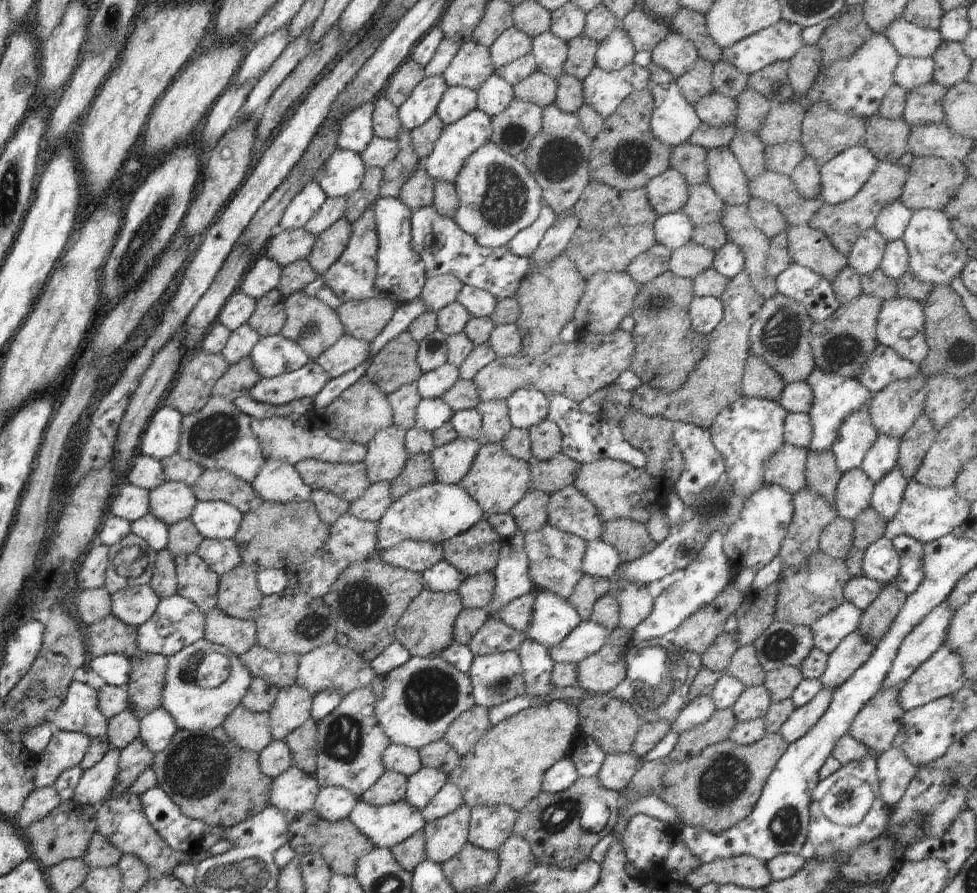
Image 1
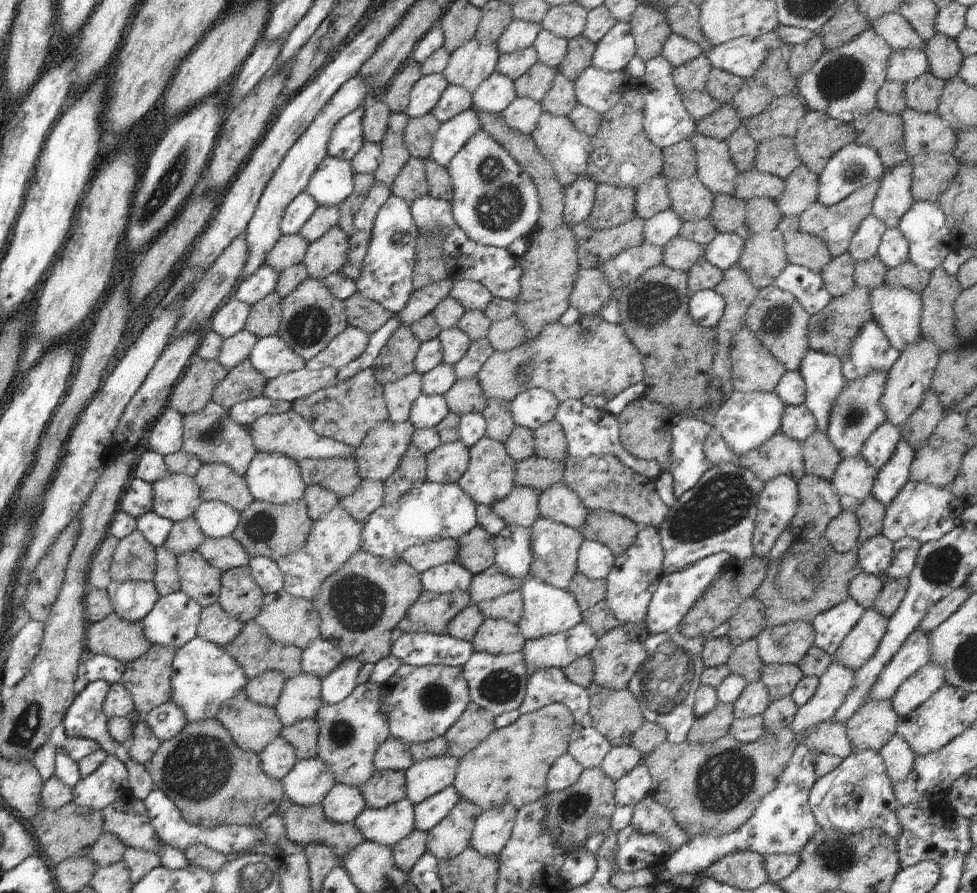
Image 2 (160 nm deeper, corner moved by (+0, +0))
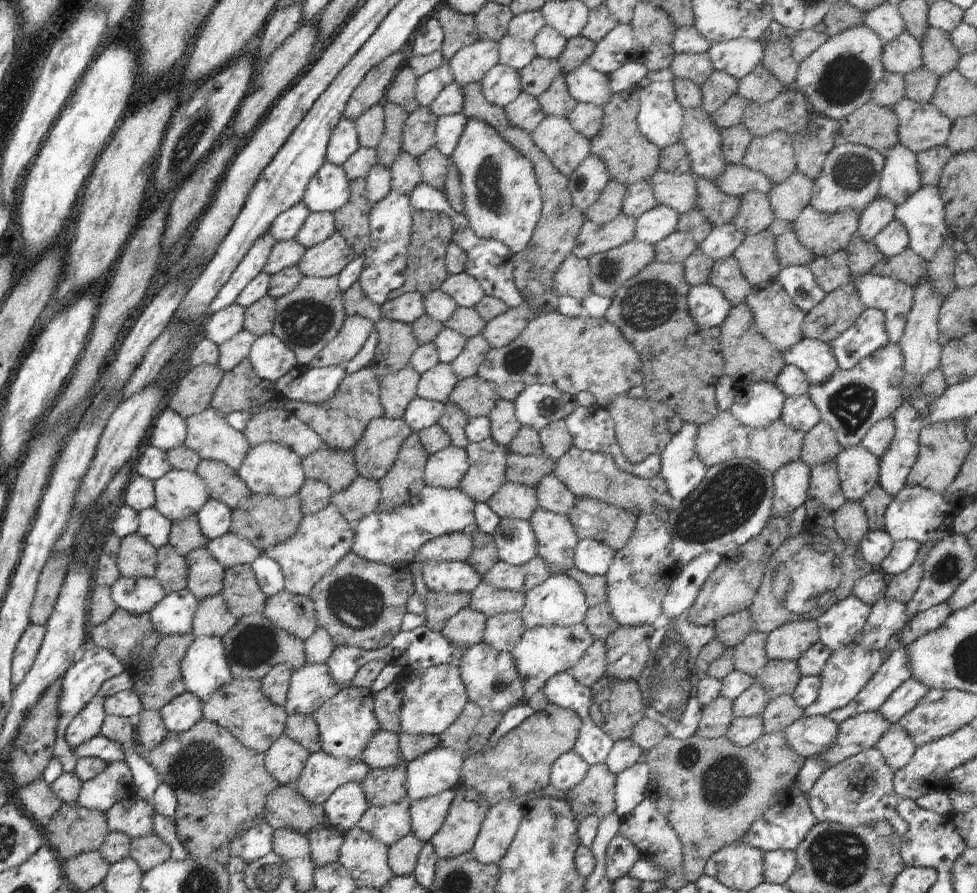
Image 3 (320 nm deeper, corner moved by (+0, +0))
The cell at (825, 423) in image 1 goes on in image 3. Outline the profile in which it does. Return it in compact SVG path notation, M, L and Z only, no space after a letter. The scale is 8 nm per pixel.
M803 336L781 355L786 364L797 366L804 372L810 385L826 382L838 369L831 346L810 337Z

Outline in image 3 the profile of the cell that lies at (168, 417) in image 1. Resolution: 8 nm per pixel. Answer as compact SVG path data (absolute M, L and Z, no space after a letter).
M163 408L160 416L154 420L150 444L168 452L185 444L187 426L185 419L173 410Z

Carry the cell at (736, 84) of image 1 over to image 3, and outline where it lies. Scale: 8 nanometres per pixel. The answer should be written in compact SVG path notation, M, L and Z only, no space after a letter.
M712 71L708 80L701 88L701 107L706 114L712 116L722 104L732 96L738 94L738 80L724 71Z

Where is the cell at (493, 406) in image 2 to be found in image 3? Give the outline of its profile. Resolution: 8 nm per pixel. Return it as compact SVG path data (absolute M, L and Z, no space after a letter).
M500 398L487 417L491 422L491 437L503 447L508 447L521 427L514 403Z

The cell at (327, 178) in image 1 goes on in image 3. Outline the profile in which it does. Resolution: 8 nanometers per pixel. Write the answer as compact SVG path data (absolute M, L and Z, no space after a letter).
M325 161L308 182L301 202L309 211L333 213L348 202L350 183L342 167Z

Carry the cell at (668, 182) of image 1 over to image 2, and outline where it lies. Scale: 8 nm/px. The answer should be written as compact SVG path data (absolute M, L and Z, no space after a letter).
M662 174L645 180L635 189L635 216L646 220L656 213L668 209L671 200L667 191L668 178Z

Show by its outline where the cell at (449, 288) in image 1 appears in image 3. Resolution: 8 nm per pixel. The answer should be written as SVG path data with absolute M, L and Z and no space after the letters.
M417 292L396 293L380 308L384 318L402 321L407 325L425 313L423 296Z

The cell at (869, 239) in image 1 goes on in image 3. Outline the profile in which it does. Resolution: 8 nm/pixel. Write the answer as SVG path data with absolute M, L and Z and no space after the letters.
M876 197L860 212L858 234L866 240L873 238L895 219L895 204L884 197Z

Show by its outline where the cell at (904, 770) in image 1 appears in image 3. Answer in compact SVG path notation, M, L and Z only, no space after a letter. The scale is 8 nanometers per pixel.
M891 723L884 736L877 740L875 747L884 755L886 762L897 771L905 768L911 761L917 746L898 723Z

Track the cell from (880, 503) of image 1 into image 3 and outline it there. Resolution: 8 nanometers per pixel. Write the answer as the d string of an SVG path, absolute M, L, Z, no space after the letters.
M904 401L891 416L895 422L895 435L886 452L879 458L879 482L889 495L896 496L900 489L907 485L907 478L916 462L919 451L919 434L926 422L919 415L919 412L908 402Z

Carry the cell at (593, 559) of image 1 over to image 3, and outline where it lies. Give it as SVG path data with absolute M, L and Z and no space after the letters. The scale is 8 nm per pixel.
M592 539L578 541L574 551L574 564L589 575L602 576L608 572L616 551L606 543Z

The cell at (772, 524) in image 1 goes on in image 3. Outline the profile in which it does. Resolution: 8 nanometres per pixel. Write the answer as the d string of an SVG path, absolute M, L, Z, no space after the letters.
M793 460L783 464L773 474L774 496L772 517L790 514L807 499L811 467L803 460Z

